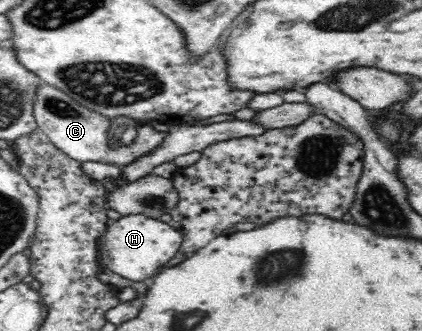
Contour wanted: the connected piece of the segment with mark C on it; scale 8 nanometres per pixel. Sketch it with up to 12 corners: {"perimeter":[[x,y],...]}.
{"perimeter":[[43,82],[34,118],[59,151],[121,167],[159,148],[166,132],[135,126],[110,146],[107,117]]}

